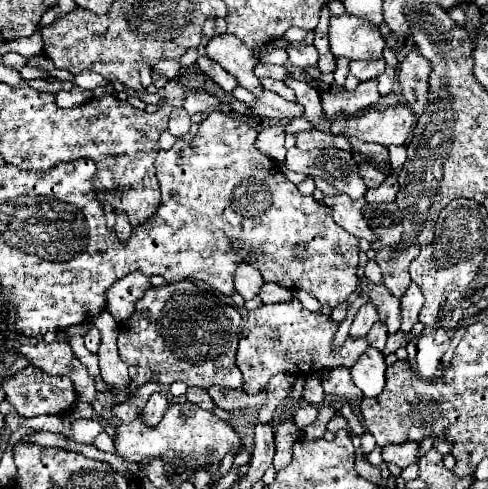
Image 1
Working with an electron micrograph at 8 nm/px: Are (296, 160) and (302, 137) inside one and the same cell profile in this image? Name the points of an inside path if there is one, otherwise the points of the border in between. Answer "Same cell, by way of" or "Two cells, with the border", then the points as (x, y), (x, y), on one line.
Two cells, with the border (296, 147), (299, 148), (299, 150), (304, 151), (333, 148), (351, 151)

